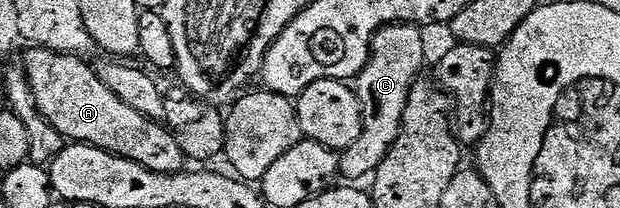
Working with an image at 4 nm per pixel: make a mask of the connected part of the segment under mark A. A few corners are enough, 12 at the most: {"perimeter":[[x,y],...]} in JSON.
{"perimeter":[[31,46],[38,112],[70,143],[165,175],[177,134],[100,81],[85,58]]}

